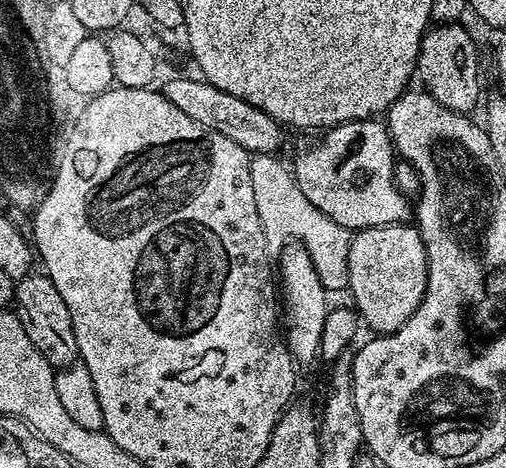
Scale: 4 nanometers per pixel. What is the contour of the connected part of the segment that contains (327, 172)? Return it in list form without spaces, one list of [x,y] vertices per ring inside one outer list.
[[[372,118],[369,120],[350,120],[344,124],[336,124],[333,128],[328,128],[322,133],[323,136],[316,144],[311,144],[308,148],[303,148],[295,156],[295,164],[293,163],[293,175],[297,186],[301,190],[301,194],[305,194],[305,198],[309,198],[309,202],[323,215],[327,215],[335,223],[339,223],[341,227],[352,230],[362,230],[364,228],[384,228],[386,224],[401,224],[408,219],[407,215],[412,215],[413,208],[409,205],[408,197],[403,195],[403,191],[399,189],[395,183],[395,162],[397,153],[395,145],[391,142],[391,135],[387,133],[387,125],[382,119]]]

